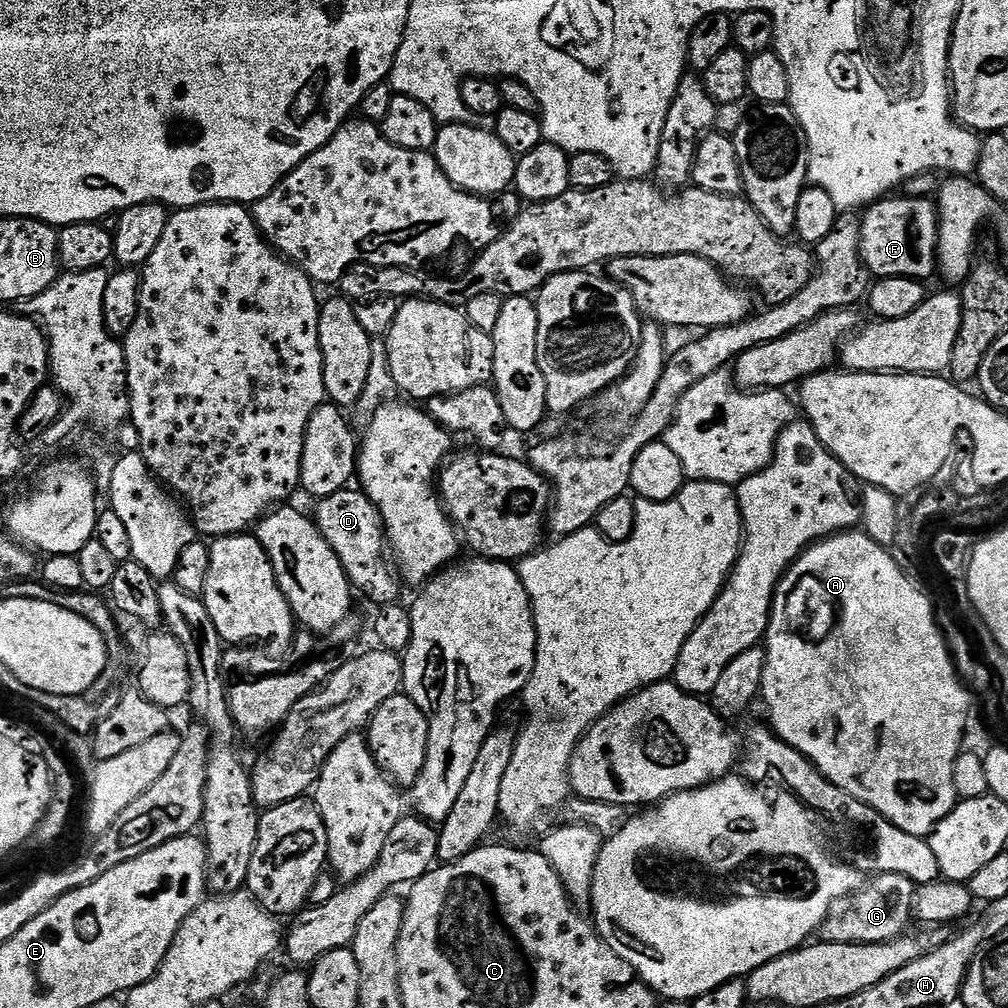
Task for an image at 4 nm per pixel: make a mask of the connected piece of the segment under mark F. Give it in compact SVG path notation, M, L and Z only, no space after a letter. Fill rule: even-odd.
M907 194L881 198L863 213L860 221L860 253L864 265L876 278L910 276L923 281L924 276L937 271L939 233L940 214L931 199Z

